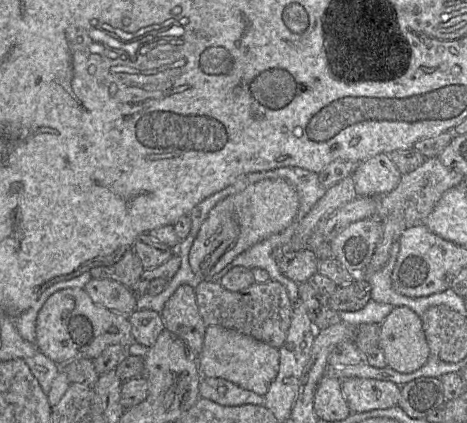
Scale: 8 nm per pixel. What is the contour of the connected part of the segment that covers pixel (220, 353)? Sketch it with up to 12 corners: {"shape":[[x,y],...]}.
{"shape":[[209,325],[196,362],[266,395],[279,348],[235,329]]}

